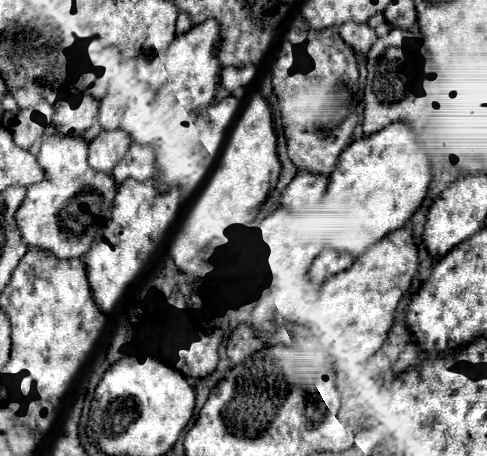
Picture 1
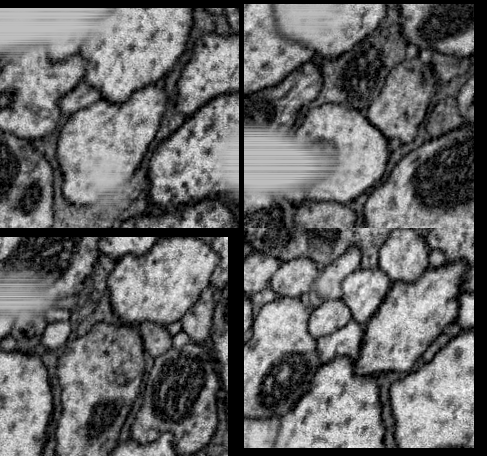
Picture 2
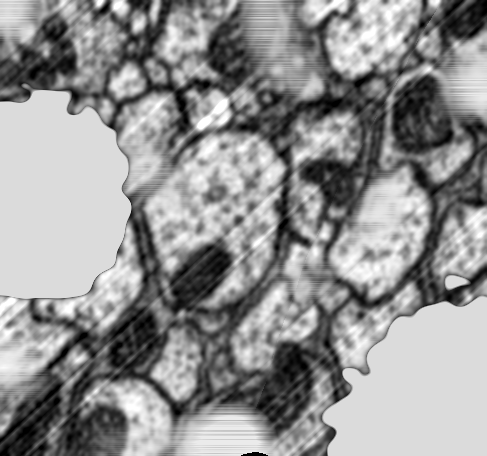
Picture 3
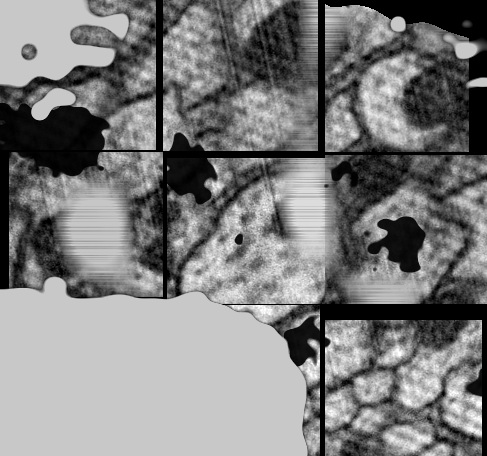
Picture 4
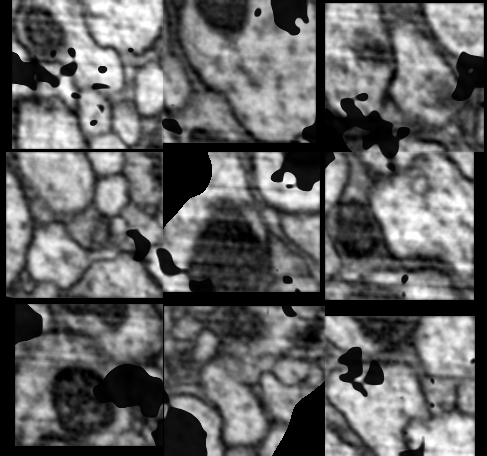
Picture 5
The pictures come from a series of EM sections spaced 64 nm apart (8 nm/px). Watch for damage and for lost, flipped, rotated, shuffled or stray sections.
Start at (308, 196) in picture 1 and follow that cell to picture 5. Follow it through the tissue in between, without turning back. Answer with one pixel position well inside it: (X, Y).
(167, 77)

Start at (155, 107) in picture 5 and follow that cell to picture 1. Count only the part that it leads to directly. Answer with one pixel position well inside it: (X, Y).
(76, 115)

